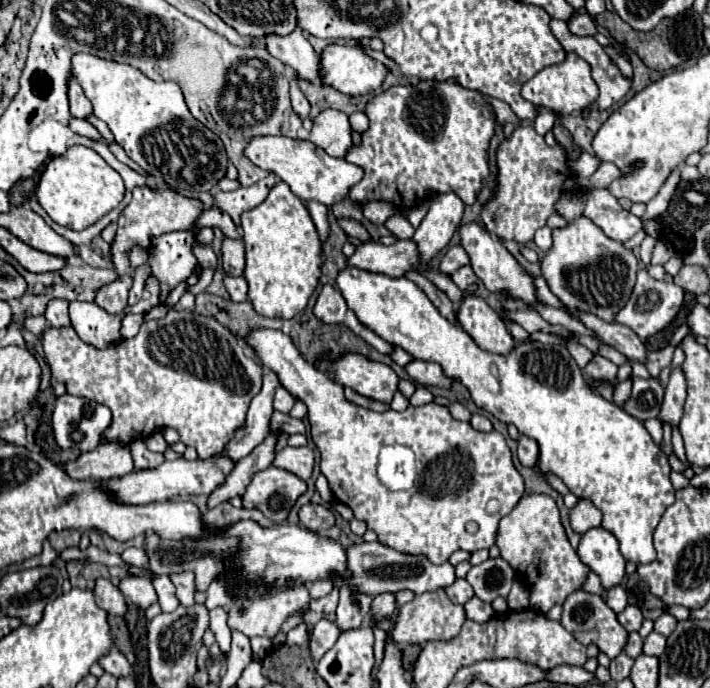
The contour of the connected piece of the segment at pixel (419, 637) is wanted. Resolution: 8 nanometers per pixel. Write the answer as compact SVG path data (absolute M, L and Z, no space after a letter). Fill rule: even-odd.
M443 589L427 591L427 593L421 593L421 595L415 595L413 601L409 601L403 607L397 609L395 625L391 629L391 639L400 647L410 644L418 644L423 647L427 641L433 641L433 639L443 639L443 641L453 639L459 633L463 621L465 621L463 607L453 603L445 595Z

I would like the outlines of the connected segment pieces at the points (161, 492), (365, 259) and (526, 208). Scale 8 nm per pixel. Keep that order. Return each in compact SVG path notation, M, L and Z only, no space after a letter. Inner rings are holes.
M211 457L207 461L187 461L187 459L175 459L175 461L165 461L163 465L155 467L155 469L133 469L129 475L123 475L121 479L103 479L101 483L109 483L109 487L113 487L113 491L117 491L117 499L121 499L121 503L133 503L133 505L141 505L141 503L155 503L155 501L167 501L175 495L199 495L205 493L209 495L219 483L223 483L223 479L231 473L233 463L227 457Z
M411 239L399 241L389 247L377 241L371 241L371 243L361 243L355 249L355 253L347 259L347 265L363 271L383 273L389 277L403 277L405 271L417 269L419 255Z
M525 123L517 127L515 133L499 145L497 167L499 187L495 197L483 207L483 225L491 235L499 239L527 243L533 239L533 233L545 225L547 217L555 213L553 203L563 193L561 183L565 177L571 175L565 165L565 151L561 145L549 147L545 139L535 133L533 125Z

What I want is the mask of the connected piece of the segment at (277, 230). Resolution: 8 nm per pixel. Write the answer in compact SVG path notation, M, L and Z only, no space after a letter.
M281 181L267 199L241 215L247 265L243 277L249 283L249 301L259 315L291 319L305 309L323 267L323 249L315 223L301 199Z

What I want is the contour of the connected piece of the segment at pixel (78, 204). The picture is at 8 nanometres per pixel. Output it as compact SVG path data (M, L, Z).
M75 145L69 147L65 155L53 157L47 163L41 181L37 183L35 195L39 199L39 205L55 223L81 231L119 205L125 195L125 185L119 173L111 169L93 149Z

